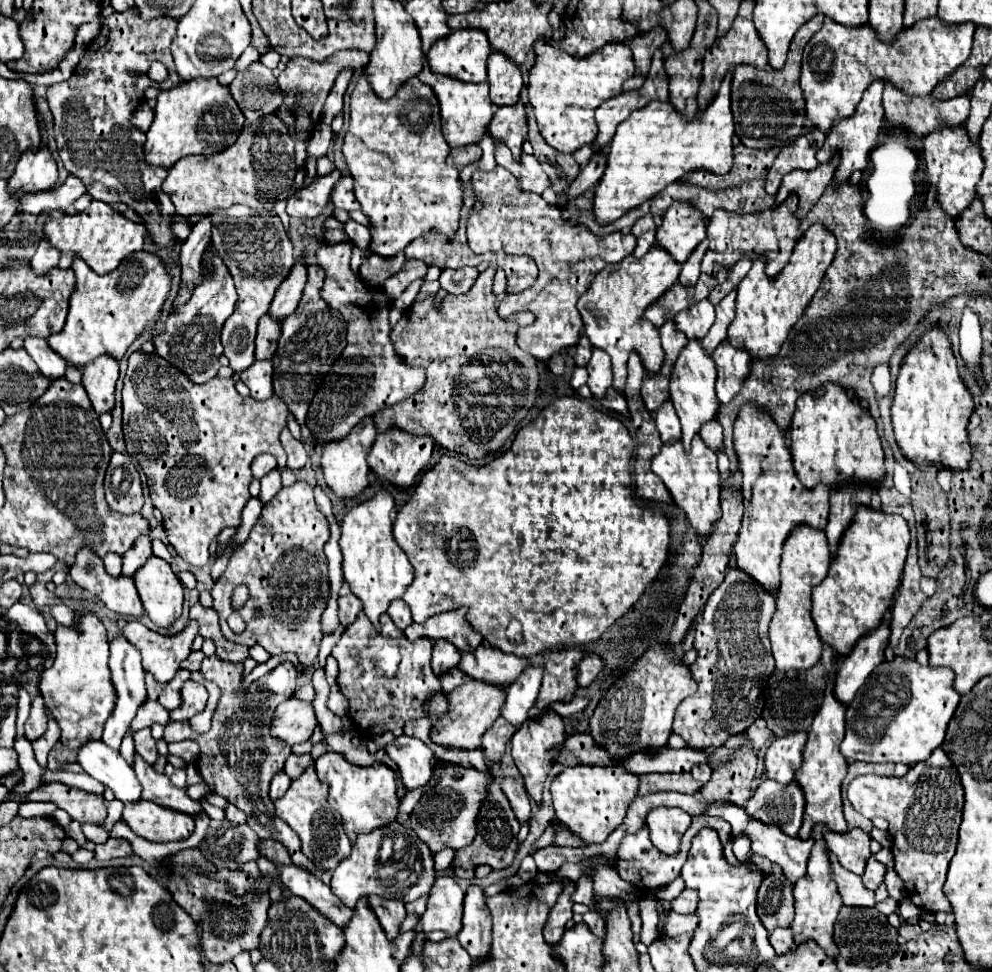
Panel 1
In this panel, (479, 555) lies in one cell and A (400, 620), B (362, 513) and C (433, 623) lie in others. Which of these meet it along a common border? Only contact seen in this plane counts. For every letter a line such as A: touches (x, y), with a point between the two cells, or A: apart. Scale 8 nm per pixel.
A: touches (409, 609)
B: touches (403, 552)
C: touches (452, 610)

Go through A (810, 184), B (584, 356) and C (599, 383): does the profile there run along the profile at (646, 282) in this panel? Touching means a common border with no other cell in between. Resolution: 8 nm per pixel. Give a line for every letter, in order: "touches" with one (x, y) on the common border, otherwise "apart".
A: apart
B: touches (588, 339)
C: touches (610, 362)

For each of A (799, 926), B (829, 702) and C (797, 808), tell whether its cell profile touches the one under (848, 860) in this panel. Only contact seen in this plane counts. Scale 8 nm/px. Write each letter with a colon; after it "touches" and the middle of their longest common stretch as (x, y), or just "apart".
A: touches (824, 840)
B: touches (836, 832)
C: apart

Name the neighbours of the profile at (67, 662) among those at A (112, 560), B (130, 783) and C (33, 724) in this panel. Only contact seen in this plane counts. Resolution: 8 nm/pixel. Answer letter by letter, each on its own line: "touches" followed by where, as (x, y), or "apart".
A: apart
B: touches (88, 742)
C: touches (42, 699)

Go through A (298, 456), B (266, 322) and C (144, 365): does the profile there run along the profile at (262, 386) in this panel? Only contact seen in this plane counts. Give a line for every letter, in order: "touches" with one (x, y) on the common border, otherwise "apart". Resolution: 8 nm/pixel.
A: apart
B: touches (262, 360)
C: touches (260, 400)

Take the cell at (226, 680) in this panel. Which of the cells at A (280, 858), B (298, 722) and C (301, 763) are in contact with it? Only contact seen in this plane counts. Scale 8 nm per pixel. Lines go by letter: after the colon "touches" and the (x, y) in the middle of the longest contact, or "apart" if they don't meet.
A: touches (280, 845)
B: touches (271, 721)
C: touches (285, 760)

